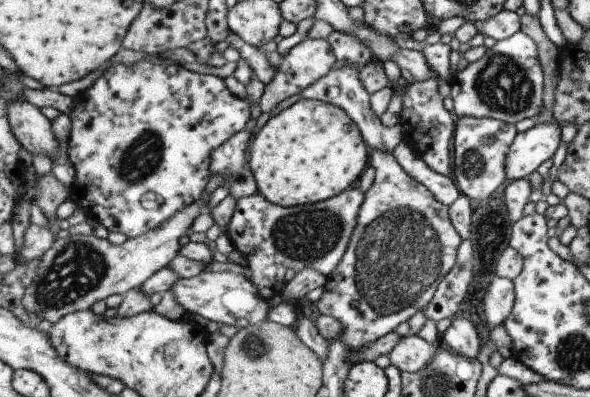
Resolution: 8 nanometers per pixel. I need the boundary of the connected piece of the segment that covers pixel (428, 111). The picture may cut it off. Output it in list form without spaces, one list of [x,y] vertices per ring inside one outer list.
[[[438,76],[413,81],[407,87],[404,95],[404,107],[401,113],[403,141],[413,149],[413,153],[423,159],[431,169],[437,173],[449,176],[451,173],[451,141],[455,135],[455,121],[453,115],[445,109],[449,103],[443,103],[443,96],[439,93]]]

